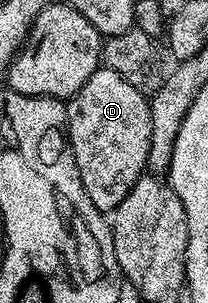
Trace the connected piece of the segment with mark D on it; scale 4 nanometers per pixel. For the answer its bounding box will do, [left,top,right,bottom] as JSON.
[67,67,150,215]

